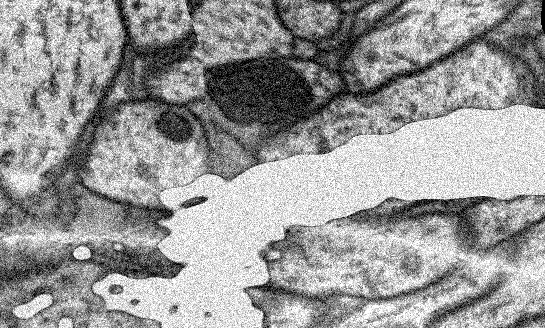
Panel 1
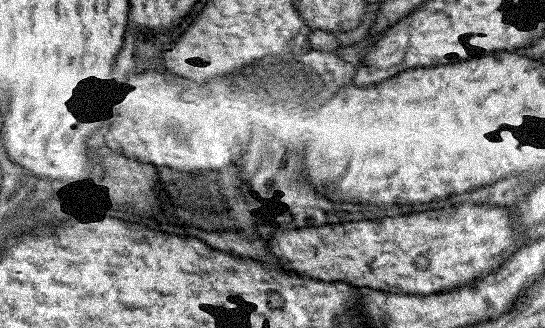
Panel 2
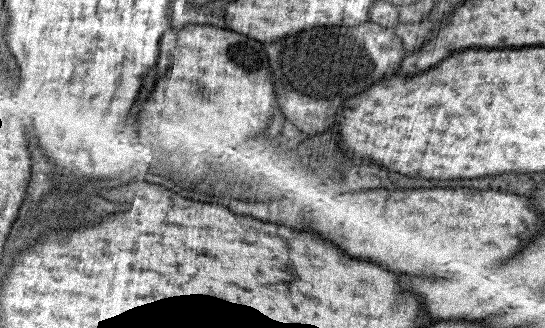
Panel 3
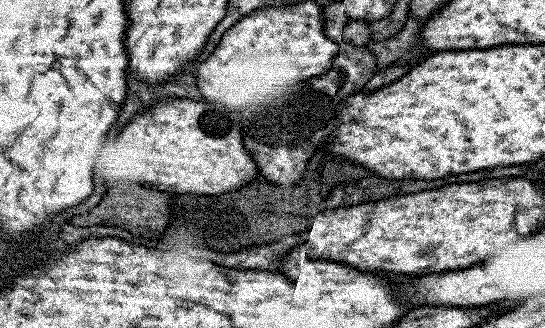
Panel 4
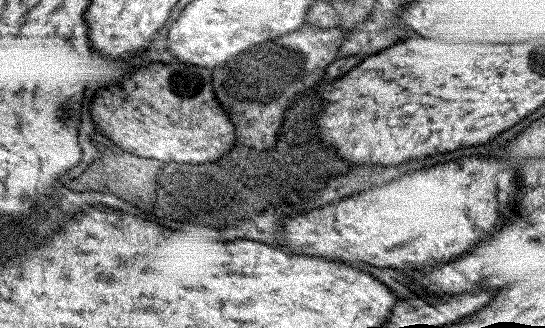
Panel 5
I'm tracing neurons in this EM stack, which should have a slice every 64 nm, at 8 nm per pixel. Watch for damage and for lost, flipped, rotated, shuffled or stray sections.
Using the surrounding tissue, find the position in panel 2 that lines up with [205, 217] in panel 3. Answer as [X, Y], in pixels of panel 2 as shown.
[185, 252]

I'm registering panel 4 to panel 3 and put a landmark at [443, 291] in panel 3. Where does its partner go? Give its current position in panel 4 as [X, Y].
[405, 287]

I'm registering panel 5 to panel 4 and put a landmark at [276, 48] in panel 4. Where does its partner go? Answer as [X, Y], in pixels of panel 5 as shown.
[239, 6]

